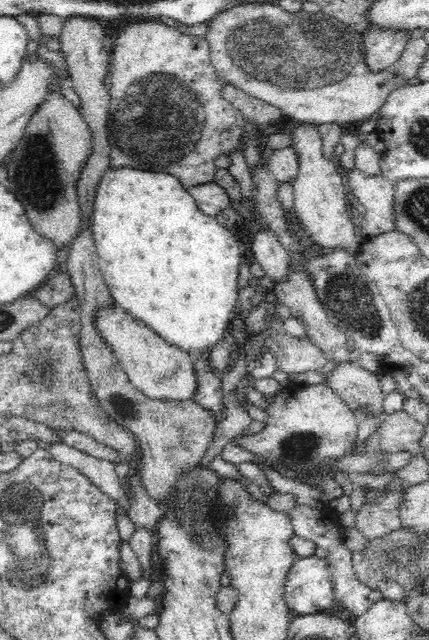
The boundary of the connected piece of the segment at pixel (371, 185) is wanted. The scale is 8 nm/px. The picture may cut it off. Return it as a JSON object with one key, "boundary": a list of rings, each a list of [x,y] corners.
{"boundary":[[[356,168],[350,170],[348,181],[350,189],[356,197],[355,200],[362,203],[366,208],[366,213],[358,220],[359,234],[367,239],[378,237],[378,235],[388,233],[388,231],[398,231],[394,228],[393,201],[395,187],[392,182],[386,180],[381,173],[368,176]]]}

